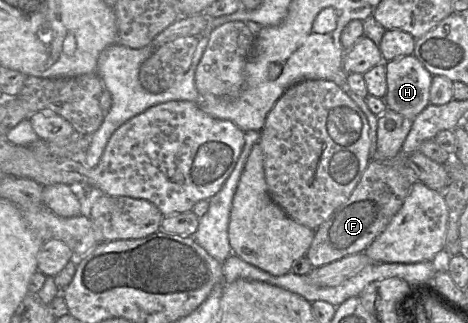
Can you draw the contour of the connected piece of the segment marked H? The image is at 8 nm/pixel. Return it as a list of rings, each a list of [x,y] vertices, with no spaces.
[[[412,54],[385,62],[387,92],[384,102],[387,109],[409,118],[415,118],[428,104],[432,75]]]

